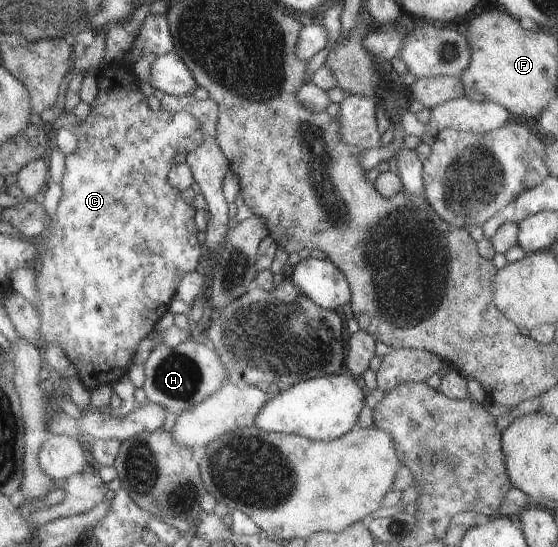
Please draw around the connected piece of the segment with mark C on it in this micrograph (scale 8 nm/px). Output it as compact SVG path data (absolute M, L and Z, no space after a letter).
M118 83L104 93L102 91L97 93L88 105L90 106L88 115L71 126L77 144L72 153L65 155L65 170L59 183L62 193L55 215L53 215L52 221L49 221L45 231L46 238L38 244L39 254L35 262L34 285L40 301L37 312L39 317L37 342L39 345L36 347L43 350L49 343L56 343L68 358L69 363L74 366L74 369L77 369L80 385L90 391L99 385L112 385L113 381L126 373L137 348L138 340L141 340L150 330L154 329L157 321L167 312L180 278L185 273L201 268L202 247L196 240L197 230L194 228L193 222L195 211L192 205L182 201L180 192L171 188L165 179L169 169L173 166L174 155L182 153L187 156L202 143L203 137L199 123L192 114L183 111L168 112L161 107L157 111L150 110L146 105L144 95L138 88L138 83L137 87Z

